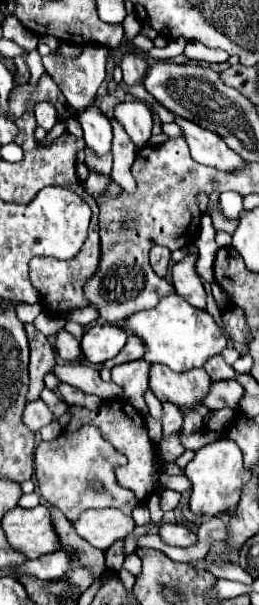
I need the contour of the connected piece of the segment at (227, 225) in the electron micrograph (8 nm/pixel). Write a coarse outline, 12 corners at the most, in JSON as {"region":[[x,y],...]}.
{"region":[[219,203],[211,207],[216,231],[232,235],[240,219],[227,219]]}

